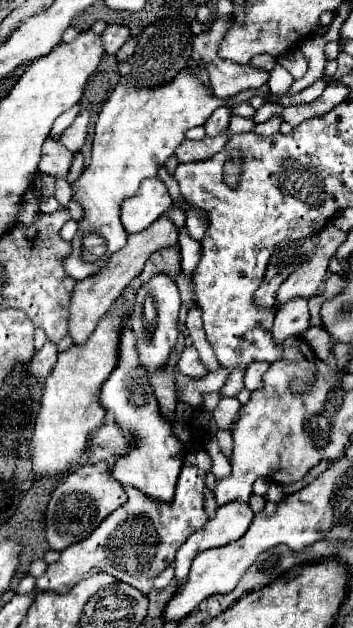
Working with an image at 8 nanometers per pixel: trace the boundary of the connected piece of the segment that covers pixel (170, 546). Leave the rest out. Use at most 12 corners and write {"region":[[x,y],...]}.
{"region":[[198,430],[172,502],[128,502],[62,550],[36,590],[64,594],[94,572],[138,588],[208,522],[212,462]]}

